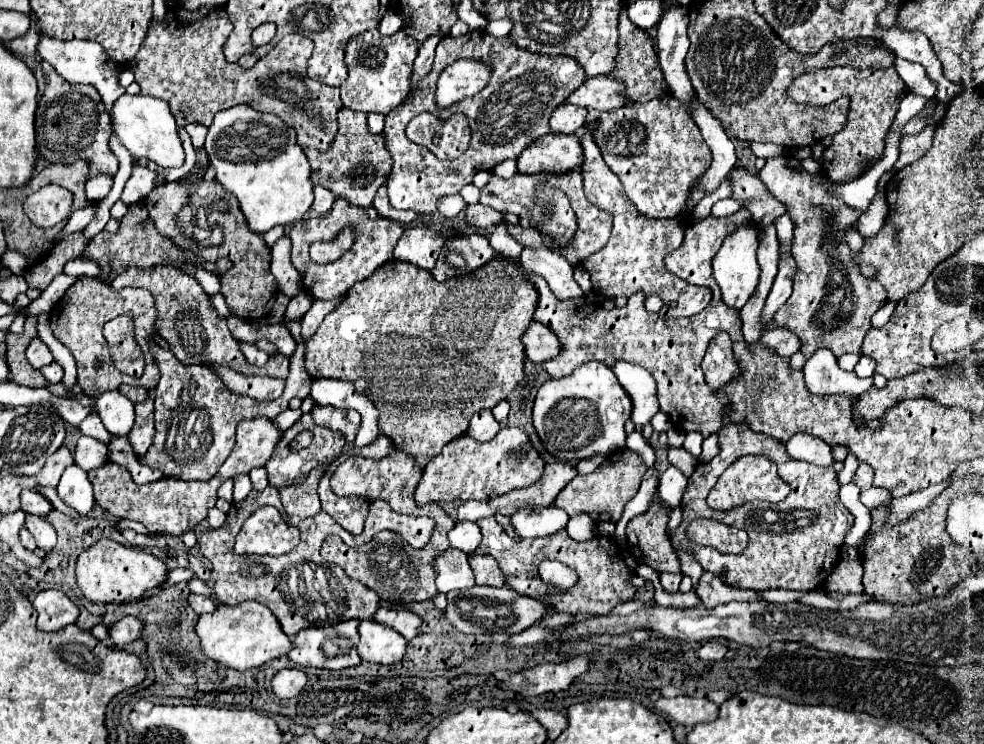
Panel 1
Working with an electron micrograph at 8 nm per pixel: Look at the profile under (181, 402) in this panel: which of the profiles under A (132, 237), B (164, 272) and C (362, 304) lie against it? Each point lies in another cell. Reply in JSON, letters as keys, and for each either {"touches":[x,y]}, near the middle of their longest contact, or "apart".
{"A":"apart","B":{"touches":[181,361]},"C":{"touches":[303,360]}}

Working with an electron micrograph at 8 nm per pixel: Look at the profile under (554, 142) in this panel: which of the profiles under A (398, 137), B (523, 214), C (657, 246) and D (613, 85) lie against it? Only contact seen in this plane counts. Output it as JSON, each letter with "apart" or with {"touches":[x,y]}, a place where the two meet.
{"A":{"touches":[531,144]},"B":{"touches":[533,174]},"C":{"touches":[582,150]},"D":"apart"}

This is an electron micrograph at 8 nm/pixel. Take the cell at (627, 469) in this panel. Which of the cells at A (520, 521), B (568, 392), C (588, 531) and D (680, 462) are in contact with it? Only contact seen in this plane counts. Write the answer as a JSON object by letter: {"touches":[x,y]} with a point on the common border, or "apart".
{"A":{"touches":[562,509]},"B":{"touches":[615,452]},"C":{"touches":[587,515]},"D":"apart"}

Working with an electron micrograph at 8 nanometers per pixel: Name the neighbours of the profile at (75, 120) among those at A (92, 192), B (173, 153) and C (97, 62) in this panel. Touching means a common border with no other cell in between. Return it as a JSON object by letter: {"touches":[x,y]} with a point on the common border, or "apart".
{"A":{"touches":[103,173]},"B":{"touches":[111,122]},"C":{"touches":[78,84]}}

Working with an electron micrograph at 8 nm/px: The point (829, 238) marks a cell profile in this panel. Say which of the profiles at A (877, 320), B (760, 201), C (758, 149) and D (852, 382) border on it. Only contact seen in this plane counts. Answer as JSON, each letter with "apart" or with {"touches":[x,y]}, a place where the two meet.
{"A":{"touches":[874,313]},"B":{"touches":[772,193]},"C":{"touches":[775,157]},"D":{"touches":[823,347]}}

